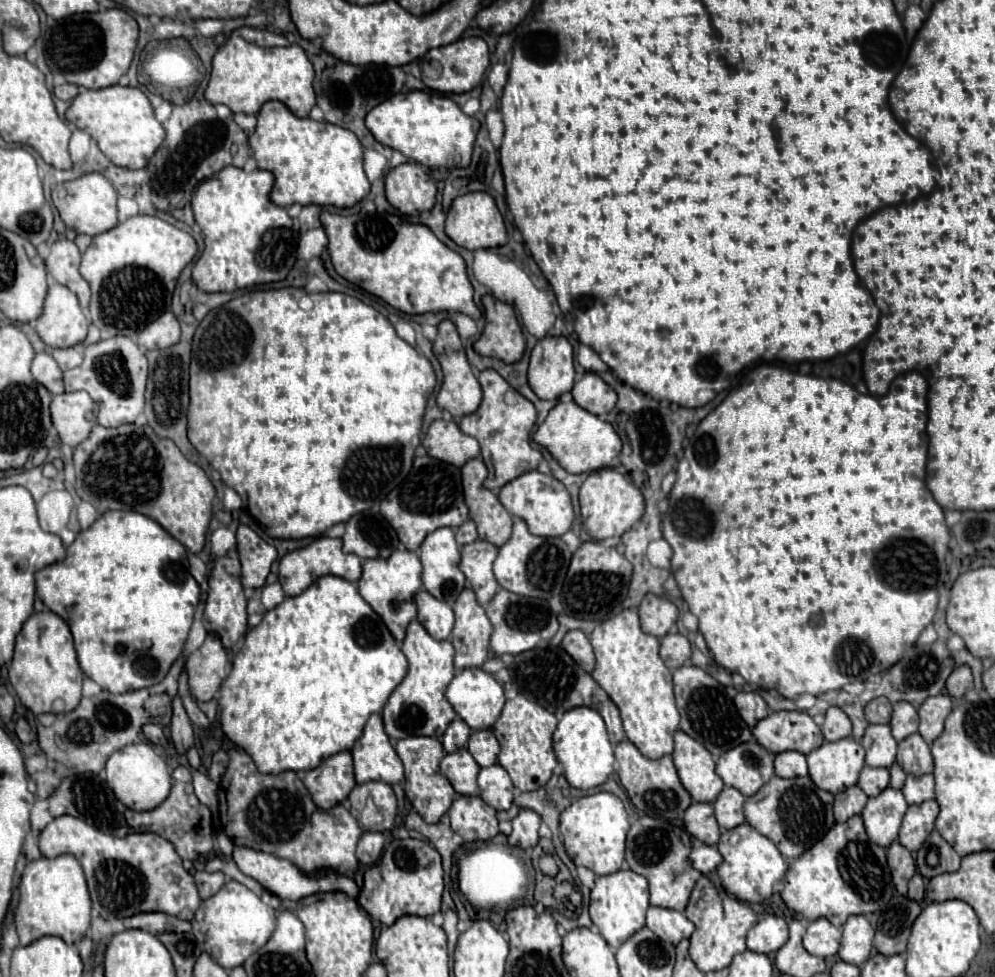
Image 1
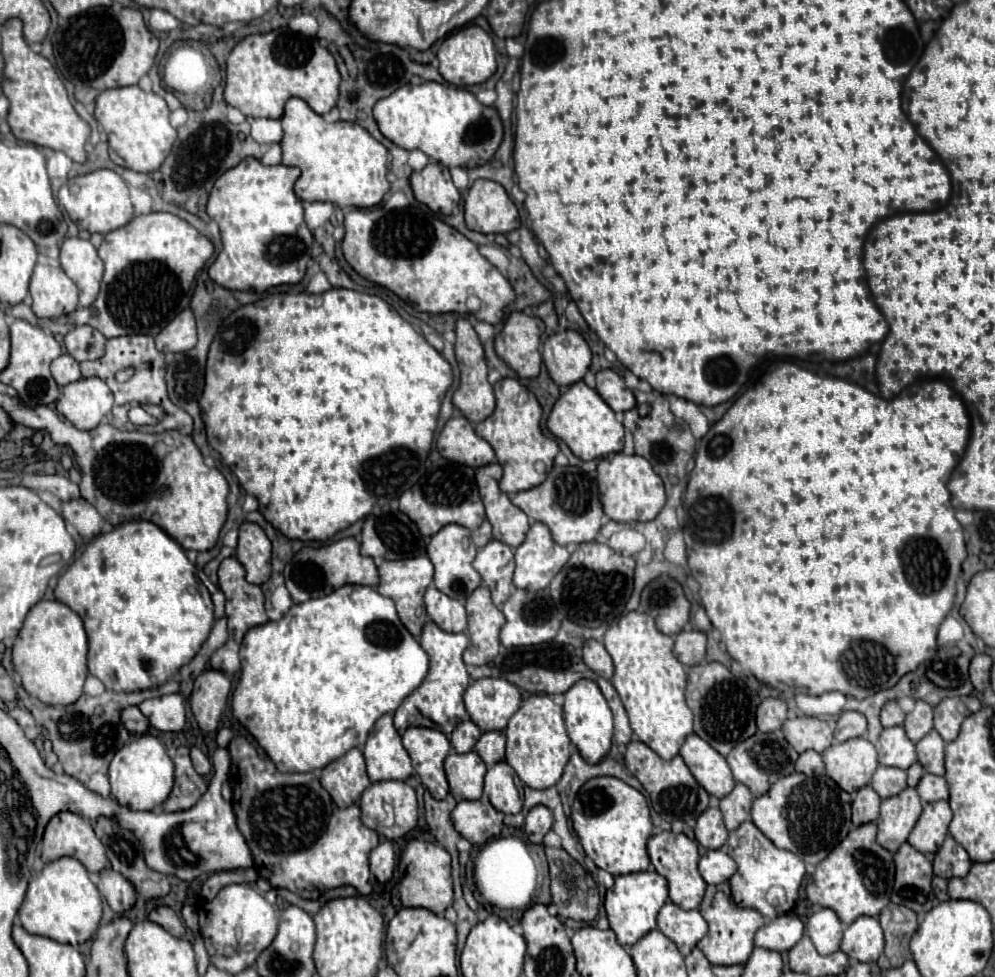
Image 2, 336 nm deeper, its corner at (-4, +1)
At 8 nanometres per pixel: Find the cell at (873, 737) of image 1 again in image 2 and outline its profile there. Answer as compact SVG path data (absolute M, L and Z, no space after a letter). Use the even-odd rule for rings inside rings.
M903 726L885 728L879 738L879 764L907 770L913 762L917 762L915 744L905 736Z

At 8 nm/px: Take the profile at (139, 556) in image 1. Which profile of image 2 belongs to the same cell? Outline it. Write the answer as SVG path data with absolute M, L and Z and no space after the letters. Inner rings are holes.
M133 520L133 522L123 522L117 528L113 528L107 534L101 534L97 538L93 538L87 548L83 550L83 554L69 564L69 568L57 578L57 586L55 586L55 598L63 604L67 604L73 612L77 612L85 624L85 632L87 632L87 640L89 640L89 672L99 678L107 690L115 690L115 692L135 692L135 690L147 690L147 688L157 688L161 686L165 680L169 680L181 666L185 666L201 648L201 644L205 642L205 638L209 636L209 630L215 622L213 618L213 604L209 600L209 594L201 594L201 584L197 578L197 568L187 560L185 550L181 548L181 544L177 540L173 540L165 530L161 530L157 524L147 522L147 520Z

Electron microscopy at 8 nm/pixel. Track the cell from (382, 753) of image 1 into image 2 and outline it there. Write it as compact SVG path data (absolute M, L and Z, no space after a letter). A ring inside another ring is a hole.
M389 714L381 716L363 748L367 774L371 782L379 780L407 780L413 772L411 758L401 744L401 736L393 726Z

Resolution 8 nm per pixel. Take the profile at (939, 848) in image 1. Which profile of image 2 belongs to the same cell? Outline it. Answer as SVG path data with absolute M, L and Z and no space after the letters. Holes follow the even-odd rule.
M951 836L945 838L943 846L937 850L933 858L933 872L941 878L953 878L953 876L965 876L969 872L971 860L963 846L959 846Z

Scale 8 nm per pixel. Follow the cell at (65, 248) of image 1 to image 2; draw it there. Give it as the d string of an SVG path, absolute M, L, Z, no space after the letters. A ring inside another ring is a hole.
M65 238L61 244L61 268L79 288L79 304L89 306L97 294L103 276L103 262L89 240Z

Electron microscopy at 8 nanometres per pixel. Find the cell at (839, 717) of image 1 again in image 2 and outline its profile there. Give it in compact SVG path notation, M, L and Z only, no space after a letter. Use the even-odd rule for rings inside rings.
M843 712L837 720L835 740L845 742L857 736L865 736L865 730L867 730L867 720L861 712Z

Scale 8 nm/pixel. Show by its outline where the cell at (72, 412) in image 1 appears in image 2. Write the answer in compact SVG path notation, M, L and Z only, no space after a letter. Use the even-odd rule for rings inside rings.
M81 378L63 388L57 412L77 430L93 430L113 406L113 394L101 378Z

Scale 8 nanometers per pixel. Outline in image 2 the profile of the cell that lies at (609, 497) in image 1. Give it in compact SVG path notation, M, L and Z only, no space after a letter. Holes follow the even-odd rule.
M615 454L611 458L599 460L597 466L597 486L599 486L599 500L603 504L603 512L613 520L613 522L647 522L653 520L665 506L665 488L661 478L653 472L651 464L633 454Z

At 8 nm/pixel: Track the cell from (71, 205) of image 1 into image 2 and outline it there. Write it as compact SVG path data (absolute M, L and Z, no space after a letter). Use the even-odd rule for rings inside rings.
M95 170L85 176L69 178L61 190L59 190L59 204L67 210L69 218L79 226L99 234L107 234L111 230L117 230L125 226L135 214L133 204L129 200L129 188L127 184L113 172L113 170Z

